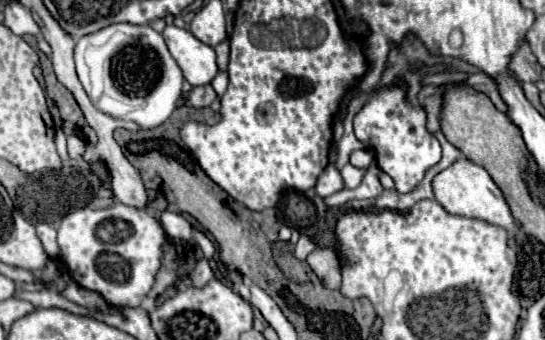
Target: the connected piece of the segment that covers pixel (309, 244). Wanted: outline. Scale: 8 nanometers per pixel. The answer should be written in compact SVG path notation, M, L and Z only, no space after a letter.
M302 234L302 236L300 236L300 240L298 240L298 244L296 244L294 256L296 256L298 260L306 260L306 258L308 258L308 254L310 254L310 252L314 252L314 250L318 250L318 244L314 242L314 238L312 238L312 236L308 236L308 234Z

